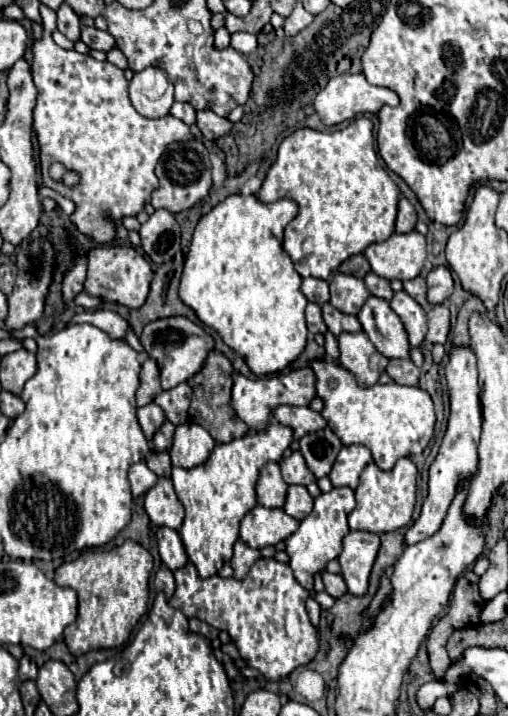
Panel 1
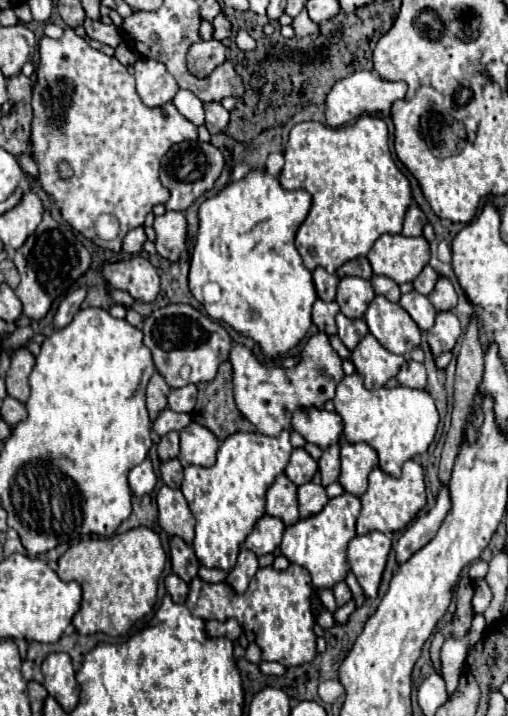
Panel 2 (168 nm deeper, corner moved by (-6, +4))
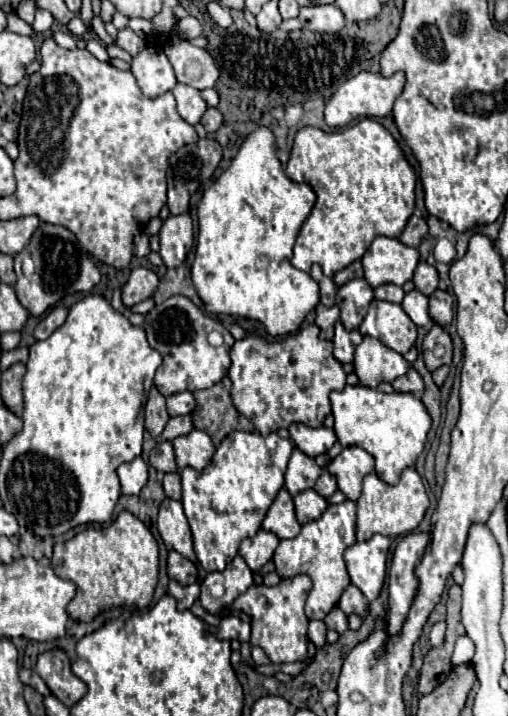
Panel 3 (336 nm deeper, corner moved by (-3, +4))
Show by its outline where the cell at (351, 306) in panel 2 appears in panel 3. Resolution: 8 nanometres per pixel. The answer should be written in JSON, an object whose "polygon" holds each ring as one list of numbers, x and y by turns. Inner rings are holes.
{"polygon":[[355,278,339,286,335,302,341,310,341,322,347,330,359,328,371,300,373,300,373,288,363,278]]}

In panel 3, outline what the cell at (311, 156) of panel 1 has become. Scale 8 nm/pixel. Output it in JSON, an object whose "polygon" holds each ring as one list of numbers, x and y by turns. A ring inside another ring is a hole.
{"polygon":[[363,118,339,132,323,132,313,126,301,128,293,138,291,158,285,172,293,182,309,184,317,194,317,204,301,226,291,258,291,264,303,272,309,272,311,264,319,264,325,276,333,276,359,260,377,236,397,238,415,208,415,170,405,160,395,138,371,118]]}

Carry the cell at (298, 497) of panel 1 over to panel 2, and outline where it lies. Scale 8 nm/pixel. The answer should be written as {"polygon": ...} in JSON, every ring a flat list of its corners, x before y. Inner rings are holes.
{"polygon":[[308,482,298,486,298,502,300,502,300,518,306,518,318,514,326,506,328,496,324,492,324,486]]}

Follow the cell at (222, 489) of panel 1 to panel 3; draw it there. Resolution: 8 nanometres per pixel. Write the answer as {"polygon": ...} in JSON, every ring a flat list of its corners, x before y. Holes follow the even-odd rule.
{"polygon":[[231,432,215,450,211,464,197,472,181,470,183,508,193,532,193,548,205,572,223,570,239,550,241,540,255,536,267,508,283,488,283,474,293,452,291,440,279,434,261,436,257,432]]}

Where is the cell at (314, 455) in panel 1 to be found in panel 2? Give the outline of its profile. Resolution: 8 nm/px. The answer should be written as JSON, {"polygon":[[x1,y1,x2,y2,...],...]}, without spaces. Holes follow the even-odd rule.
{"polygon":[[334,444,324,450,320,458,320,476,322,476,322,486,328,486,338,480,340,476,340,444]]}

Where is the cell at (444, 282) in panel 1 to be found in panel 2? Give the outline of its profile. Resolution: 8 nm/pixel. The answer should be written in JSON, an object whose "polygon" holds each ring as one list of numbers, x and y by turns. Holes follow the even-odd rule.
{"polygon":[[440,278,434,292,428,296,430,302,434,304,434,308,440,312,448,312,448,310,454,310,456,308,456,292,454,292,454,286,450,284,448,278]]}

